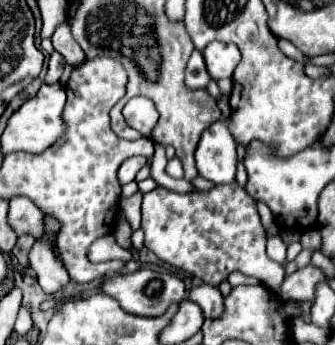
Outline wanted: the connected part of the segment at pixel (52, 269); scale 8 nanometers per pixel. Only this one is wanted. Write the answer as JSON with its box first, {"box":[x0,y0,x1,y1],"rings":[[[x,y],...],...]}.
{"box":[29,215,69,295],"rings":[[[45,215],[45,235],[35,241],[29,251],[29,267],[37,273],[37,281],[47,295],[59,293],[69,283],[69,273],[59,259],[59,253],[53,245],[53,237],[59,235],[59,221]]]}

